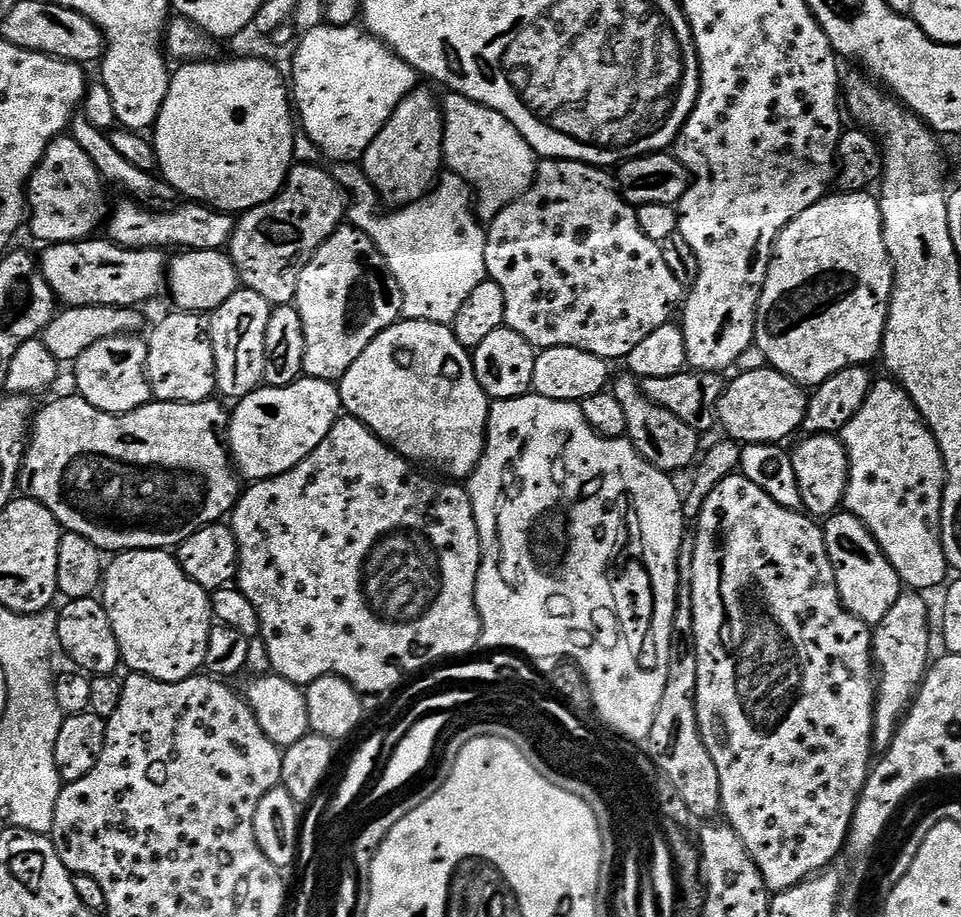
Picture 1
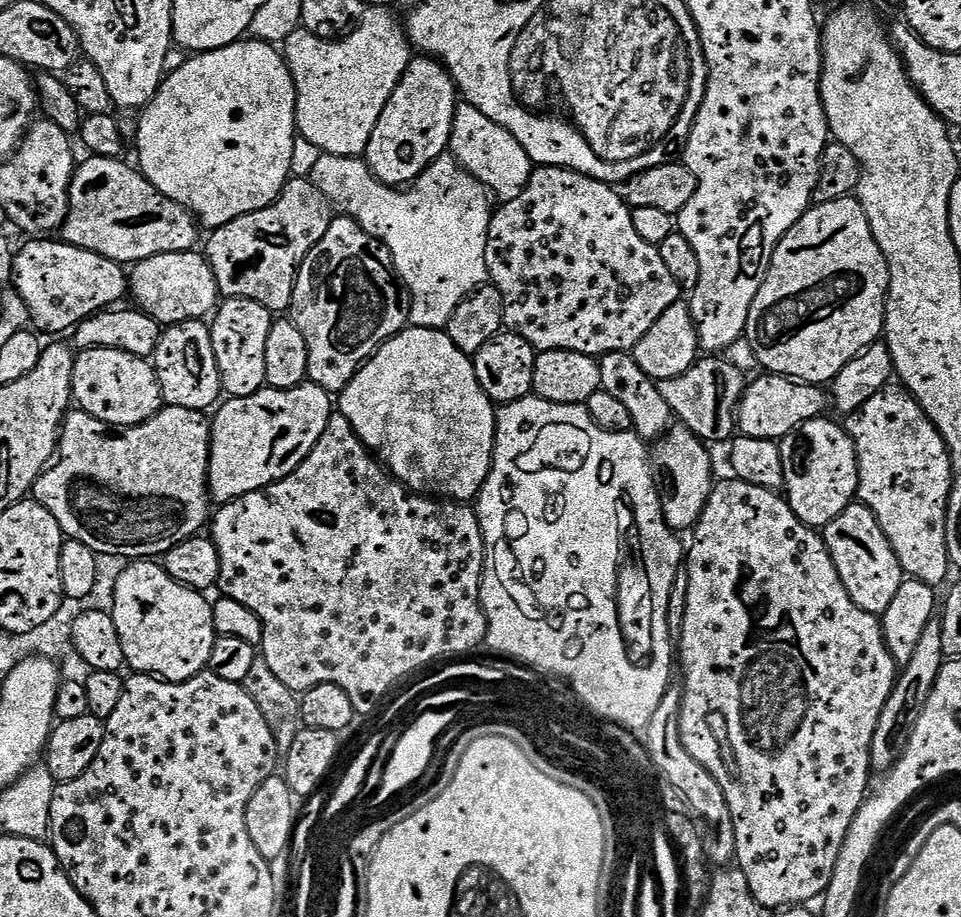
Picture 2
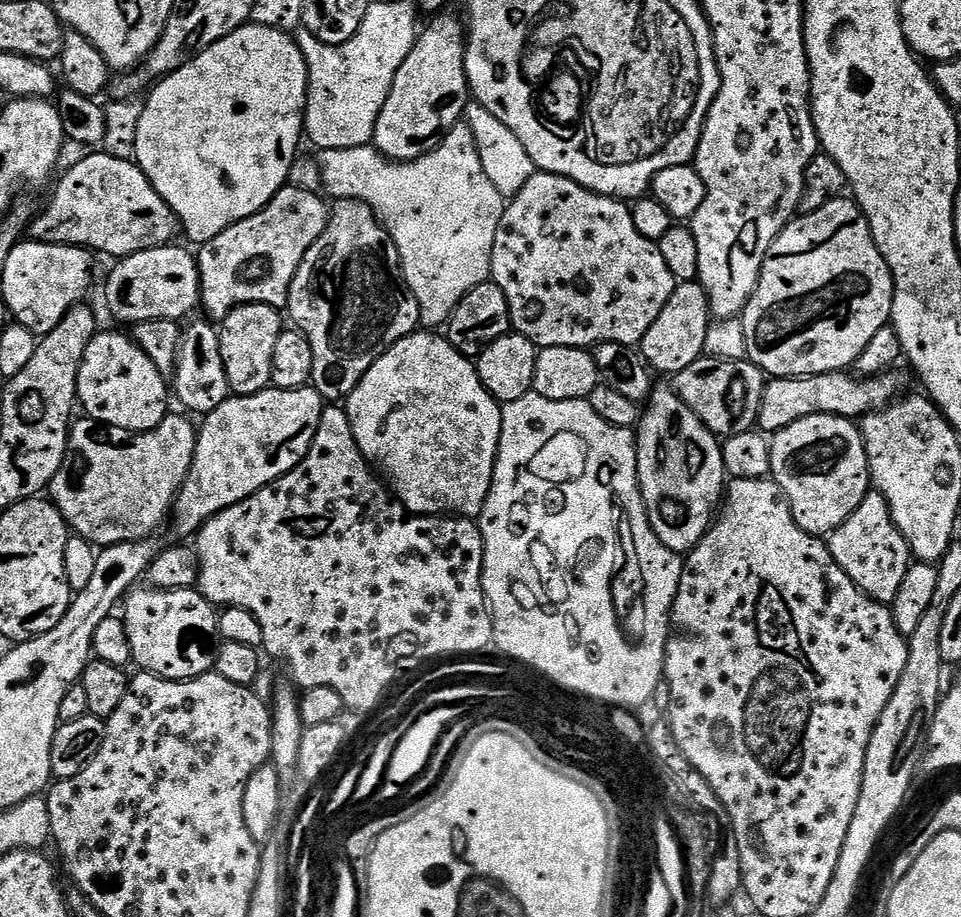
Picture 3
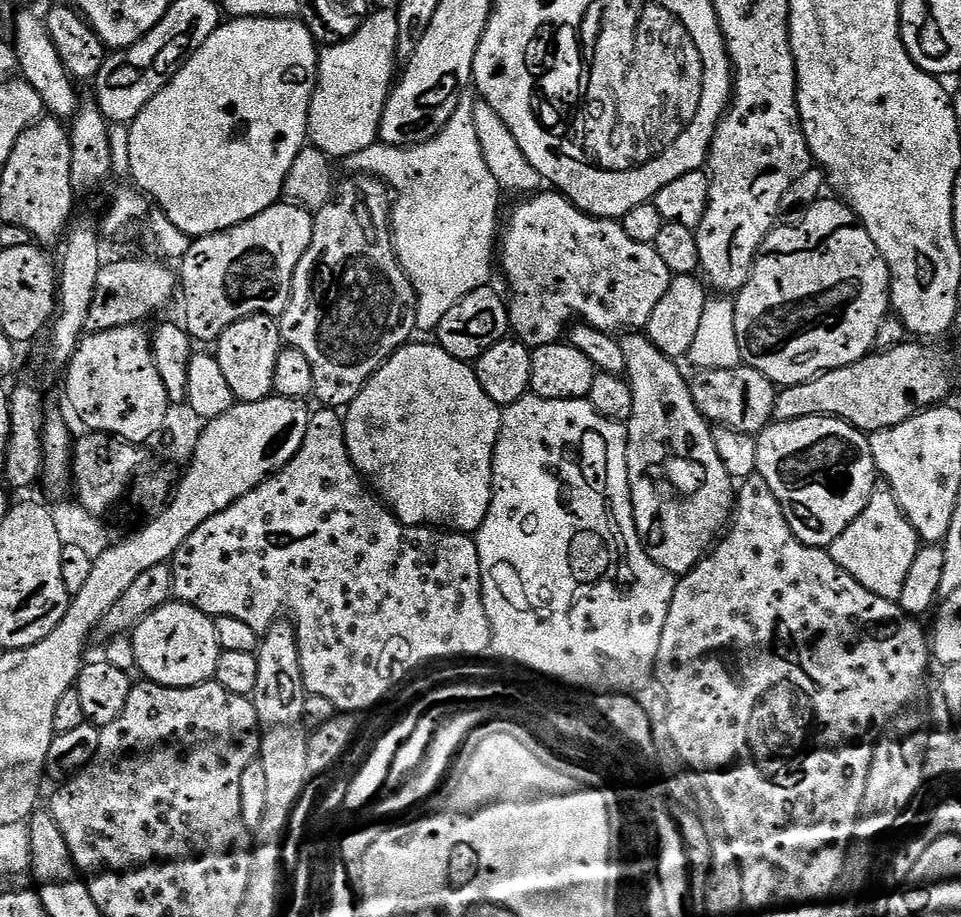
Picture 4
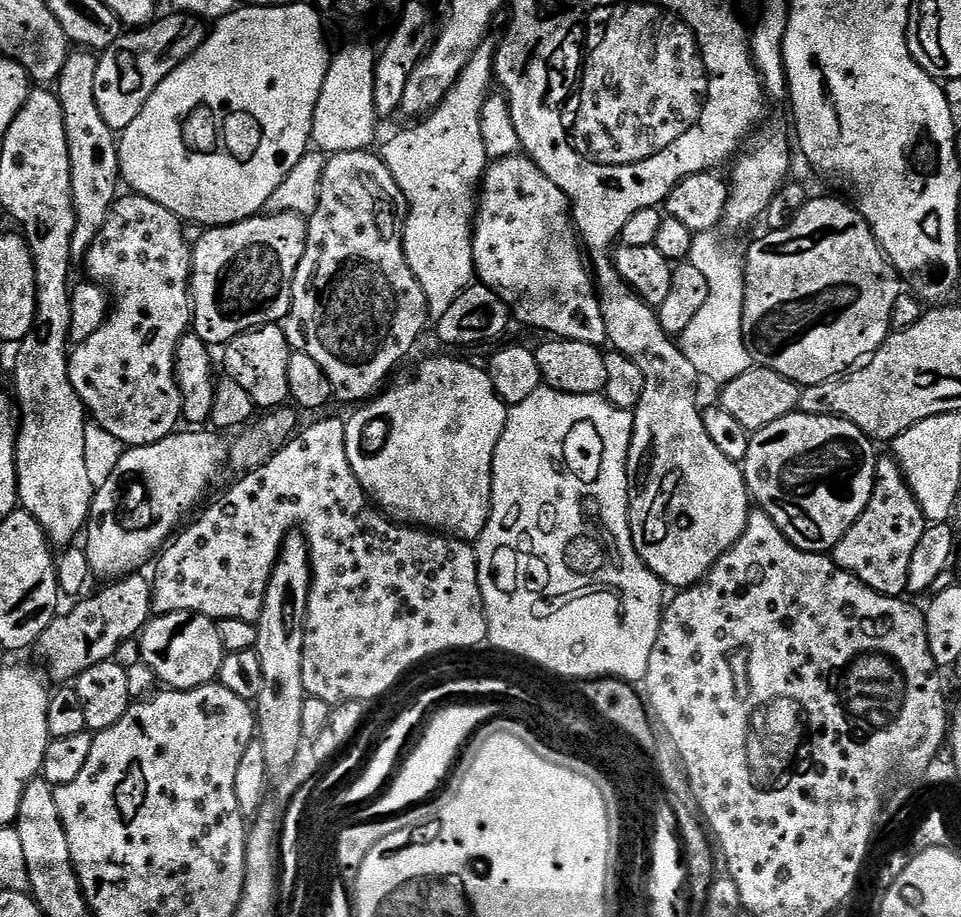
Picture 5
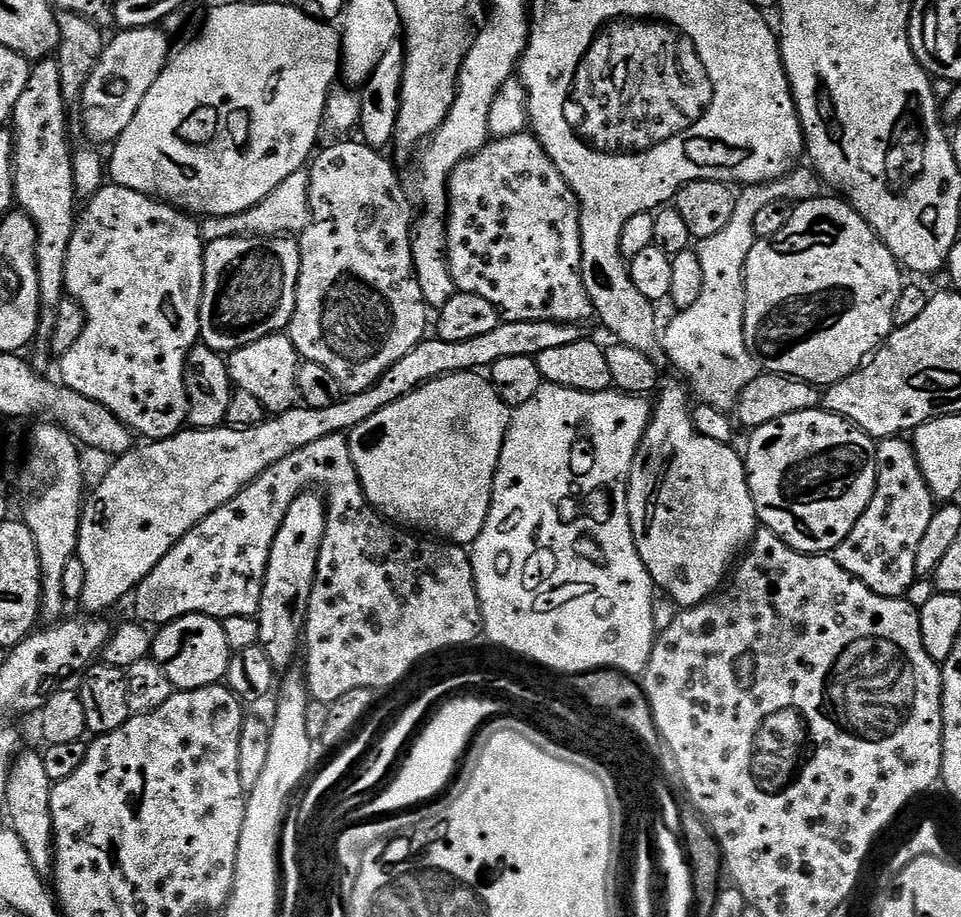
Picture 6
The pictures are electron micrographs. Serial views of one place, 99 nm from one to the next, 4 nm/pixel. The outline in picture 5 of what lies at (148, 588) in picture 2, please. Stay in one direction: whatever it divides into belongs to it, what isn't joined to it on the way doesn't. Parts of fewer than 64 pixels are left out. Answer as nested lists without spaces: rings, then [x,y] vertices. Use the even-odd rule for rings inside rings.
[[[197,612],[153,615],[138,637],[143,667],[148,667],[164,683],[161,685],[172,690],[187,690],[213,683],[220,675],[226,655],[216,626],[217,621]]]

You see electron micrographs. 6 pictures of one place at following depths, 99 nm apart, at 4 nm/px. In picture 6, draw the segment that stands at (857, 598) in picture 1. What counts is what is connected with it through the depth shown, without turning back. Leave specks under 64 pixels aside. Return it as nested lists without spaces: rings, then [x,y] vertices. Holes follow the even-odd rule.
[[[889,438],[875,445],[876,489],[870,498],[870,506],[854,522],[854,530],[836,547],[838,566],[854,578],[858,578],[879,596],[905,595],[904,591],[918,580],[916,555],[918,542],[930,526],[934,511],[934,497],[922,478],[916,454],[911,443],[904,438]]]

